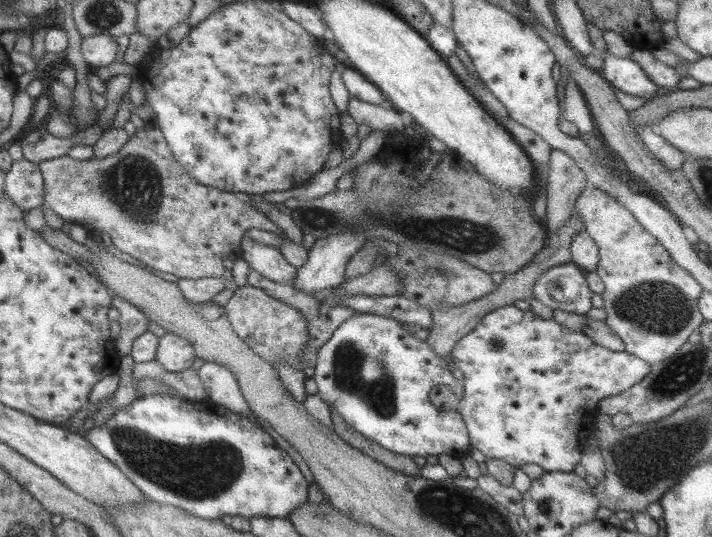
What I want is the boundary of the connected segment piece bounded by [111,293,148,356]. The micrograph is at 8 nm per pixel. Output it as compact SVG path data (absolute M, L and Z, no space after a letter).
M112 293L111 306L116 308L120 314L118 318L119 337L114 341L114 345L121 356L127 356L131 350L133 338L147 331L148 318L138 308Z

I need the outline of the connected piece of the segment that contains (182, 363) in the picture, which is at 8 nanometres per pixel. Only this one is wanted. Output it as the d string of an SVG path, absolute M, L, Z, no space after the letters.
M165 332L158 338L155 360L167 372L181 372L188 369L195 357L192 345L185 338L170 332Z

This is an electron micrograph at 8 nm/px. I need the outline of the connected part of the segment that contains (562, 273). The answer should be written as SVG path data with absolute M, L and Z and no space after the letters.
M574 263L553 266L533 283L532 298L537 298L537 302L552 311L587 314L591 308L590 296L585 272Z

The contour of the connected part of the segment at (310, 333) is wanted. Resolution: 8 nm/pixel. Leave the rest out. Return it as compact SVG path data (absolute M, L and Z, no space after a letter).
M250 267L247 273L247 284L262 289L263 293L268 296L292 306L297 309L297 311L301 312L301 315L307 319L307 322L305 322L307 323L307 342L305 342L303 350L299 352L299 361L303 363L303 366L305 366L308 371L316 362L317 350L319 350L319 347L322 344L325 344L325 342L329 340L329 337L333 334L333 330L335 330L341 322L345 322L345 318L351 318L351 316L355 314L355 311L352 308L347 308L341 304L337 306L323 306L323 304L320 304L320 302L317 302L317 300L313 298L311 293L295 290L291 285L283 284L281 282L271 282L271 280L267 280L267 278L261 276L261 274Z

